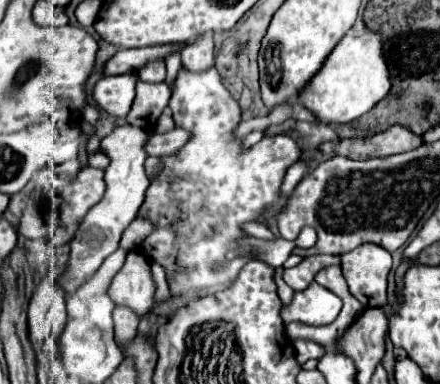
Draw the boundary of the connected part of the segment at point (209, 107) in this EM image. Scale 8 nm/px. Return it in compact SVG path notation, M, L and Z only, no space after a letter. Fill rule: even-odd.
M215 67L203 73L189 73L181 69L169 99L169 107L173 111L175 127L183 127L191 137L179 151L161 157L161 169L151 177L151 185L137 213L137 219L147 219L155 223L157 229L137 247L137 251L145 259L159 263L165 269L169 291L173 297L179 297L197 289L231 285L239 271L255 259L253 251L243 251L237 243L247 235L243 225L249 221L265 223L267 219L275 219L287 207L289 195L281 193L281 185L287 169L301 159L301 147L289 135L265 137L257 145L245 147L243 139L235 137L235 129L241 123L241 107L221 83ZM227 251L237 251L237 259L229 261L221 273L213 273L211 265L225 261Z

